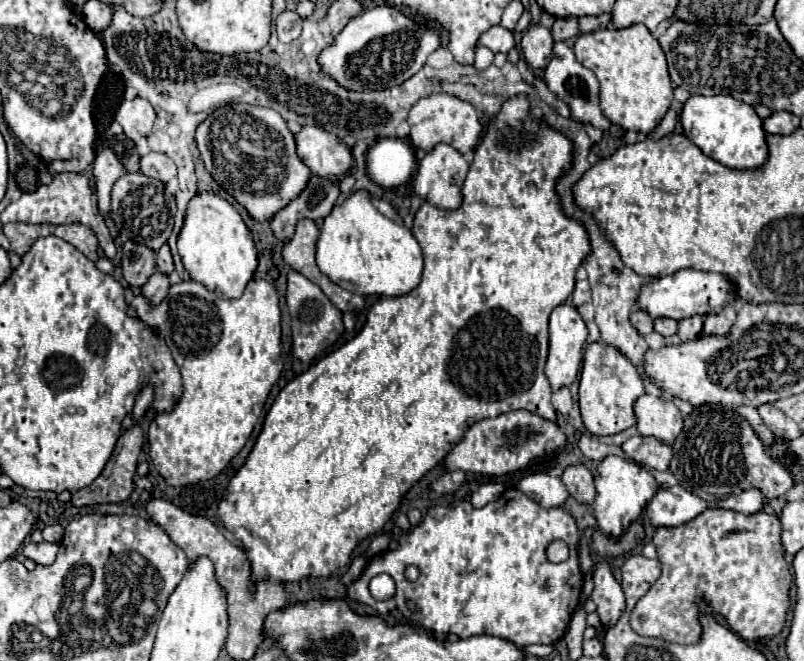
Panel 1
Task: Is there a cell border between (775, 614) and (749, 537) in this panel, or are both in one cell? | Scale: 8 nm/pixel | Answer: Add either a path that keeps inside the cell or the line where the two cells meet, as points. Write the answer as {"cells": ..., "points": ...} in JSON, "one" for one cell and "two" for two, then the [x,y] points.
{"cells":"one","points":[[769,601],[758,582],[767,547]]}

